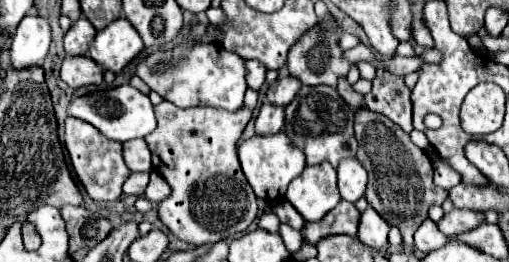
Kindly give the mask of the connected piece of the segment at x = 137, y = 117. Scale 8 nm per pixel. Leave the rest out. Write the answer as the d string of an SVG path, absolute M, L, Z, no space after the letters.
M121 85L109 91L95 91L91 95L79 97L69 105L67 111L71 117L83 119L87 123L91 123L93 127L97 127L105 137L115 139L115 141L129 141L129 139L137 139L137 137L145 137L149 135L157 121L153 115L153 105L149 101L147 95L143 95L139 89L135 89L133 85Z

